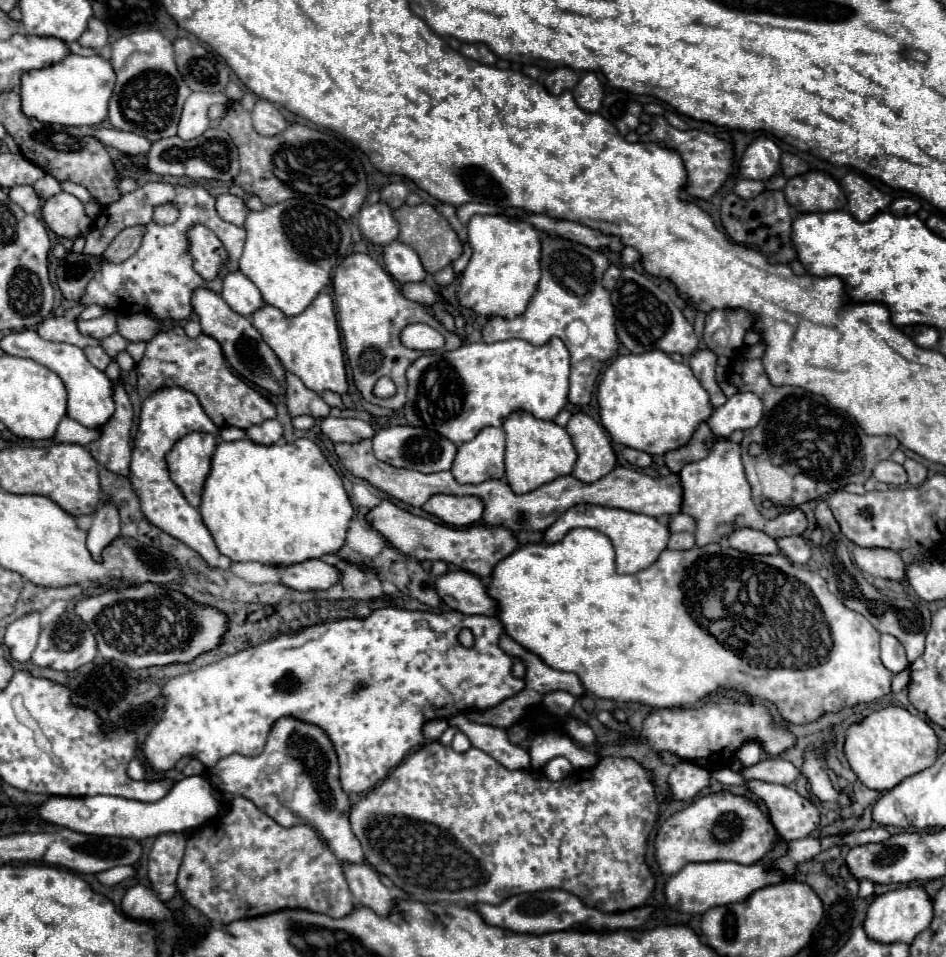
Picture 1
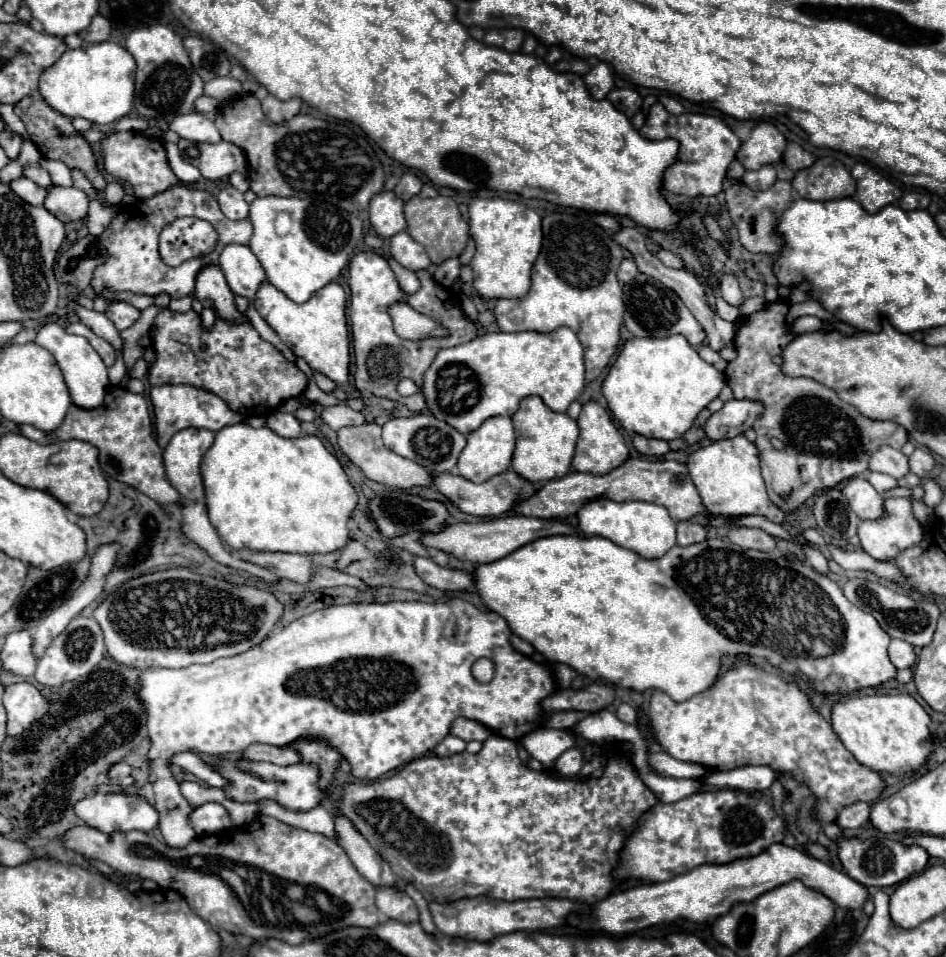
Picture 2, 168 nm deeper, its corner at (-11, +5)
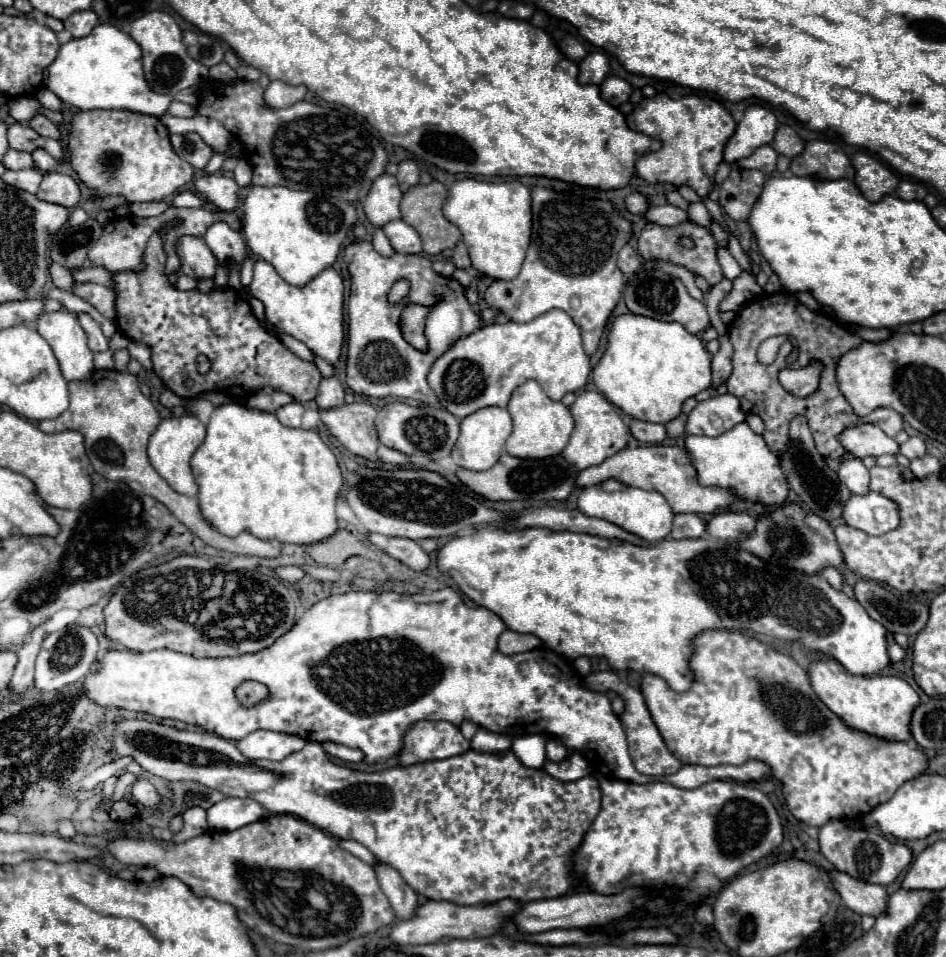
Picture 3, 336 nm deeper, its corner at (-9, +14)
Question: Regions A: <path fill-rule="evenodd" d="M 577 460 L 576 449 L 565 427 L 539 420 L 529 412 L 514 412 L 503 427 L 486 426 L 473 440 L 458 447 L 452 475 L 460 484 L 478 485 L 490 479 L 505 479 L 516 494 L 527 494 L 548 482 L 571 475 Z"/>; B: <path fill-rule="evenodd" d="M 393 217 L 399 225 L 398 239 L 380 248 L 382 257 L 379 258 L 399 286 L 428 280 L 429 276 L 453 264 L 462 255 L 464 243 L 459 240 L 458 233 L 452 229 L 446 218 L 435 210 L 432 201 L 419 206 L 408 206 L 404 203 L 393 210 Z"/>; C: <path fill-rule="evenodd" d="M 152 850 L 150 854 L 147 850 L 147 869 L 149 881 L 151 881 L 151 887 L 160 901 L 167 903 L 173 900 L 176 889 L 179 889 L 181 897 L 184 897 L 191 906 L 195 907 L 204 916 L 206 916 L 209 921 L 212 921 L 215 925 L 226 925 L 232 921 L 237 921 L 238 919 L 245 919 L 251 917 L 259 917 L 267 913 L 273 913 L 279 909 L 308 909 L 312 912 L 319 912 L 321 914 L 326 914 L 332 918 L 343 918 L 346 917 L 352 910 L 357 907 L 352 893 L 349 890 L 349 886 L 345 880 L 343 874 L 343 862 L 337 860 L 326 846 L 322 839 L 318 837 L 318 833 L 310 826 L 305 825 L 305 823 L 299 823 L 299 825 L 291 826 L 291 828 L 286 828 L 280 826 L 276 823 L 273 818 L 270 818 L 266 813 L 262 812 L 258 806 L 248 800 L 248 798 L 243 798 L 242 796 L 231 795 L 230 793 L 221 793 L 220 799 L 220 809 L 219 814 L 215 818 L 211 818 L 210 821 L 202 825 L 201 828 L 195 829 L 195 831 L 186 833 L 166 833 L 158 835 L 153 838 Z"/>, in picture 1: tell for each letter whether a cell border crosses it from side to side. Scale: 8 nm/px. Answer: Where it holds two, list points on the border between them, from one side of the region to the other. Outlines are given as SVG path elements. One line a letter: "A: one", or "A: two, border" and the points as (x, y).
A: two, border (503, 427), (504, 453), (505, 478)
B: two, border (397, 241), (399, 240), (409, 245), (416, 252), (428, 276)
C: two, border (188, 834), (178, 868), (177, 888)

